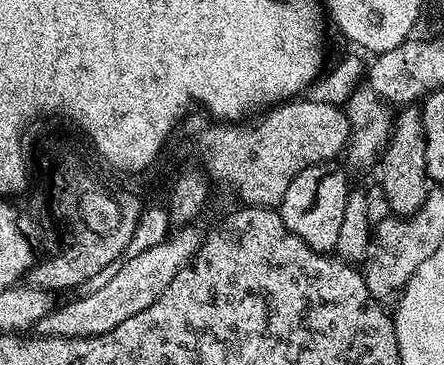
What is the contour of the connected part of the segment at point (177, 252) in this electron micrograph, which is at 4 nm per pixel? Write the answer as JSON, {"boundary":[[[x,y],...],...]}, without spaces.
{"boundary":[[[181,226],[175,230],[168,240],[160,244],[151,244],[140,252],[132,251],[124,259],[124,265],[118,275],[110,279],[97,294],[88,296],[76,295],[68,304],[52,307],[45,318],[37,325],[40,336],[100,336],[125,322],[125,318],[133,318],[133,314],[141,314],[165,294],[165,286],[177,278],[177,274],[197,254],[201,243],[201,232],[195,226]]]}

